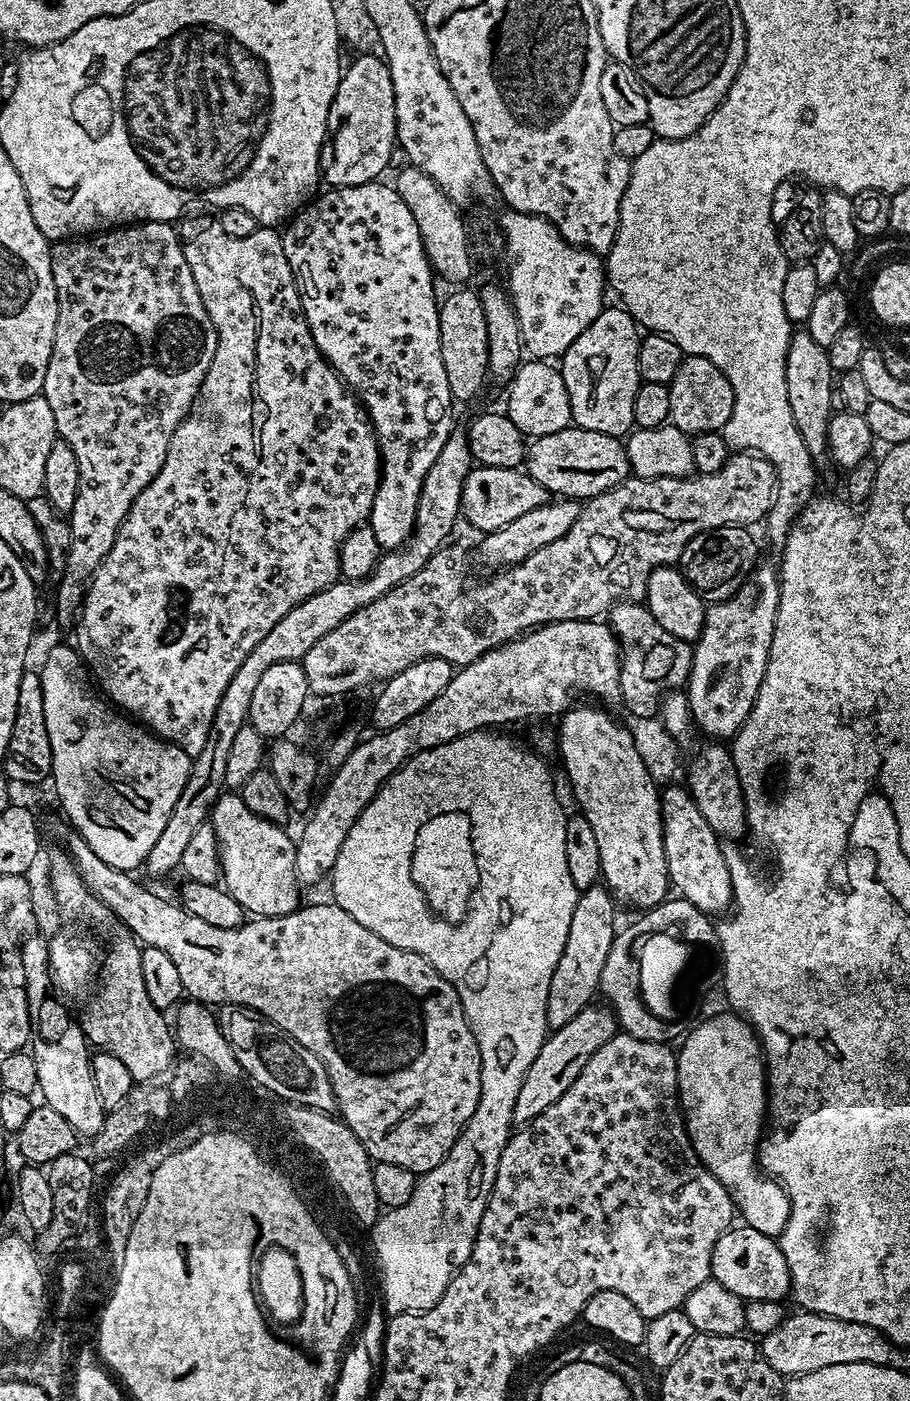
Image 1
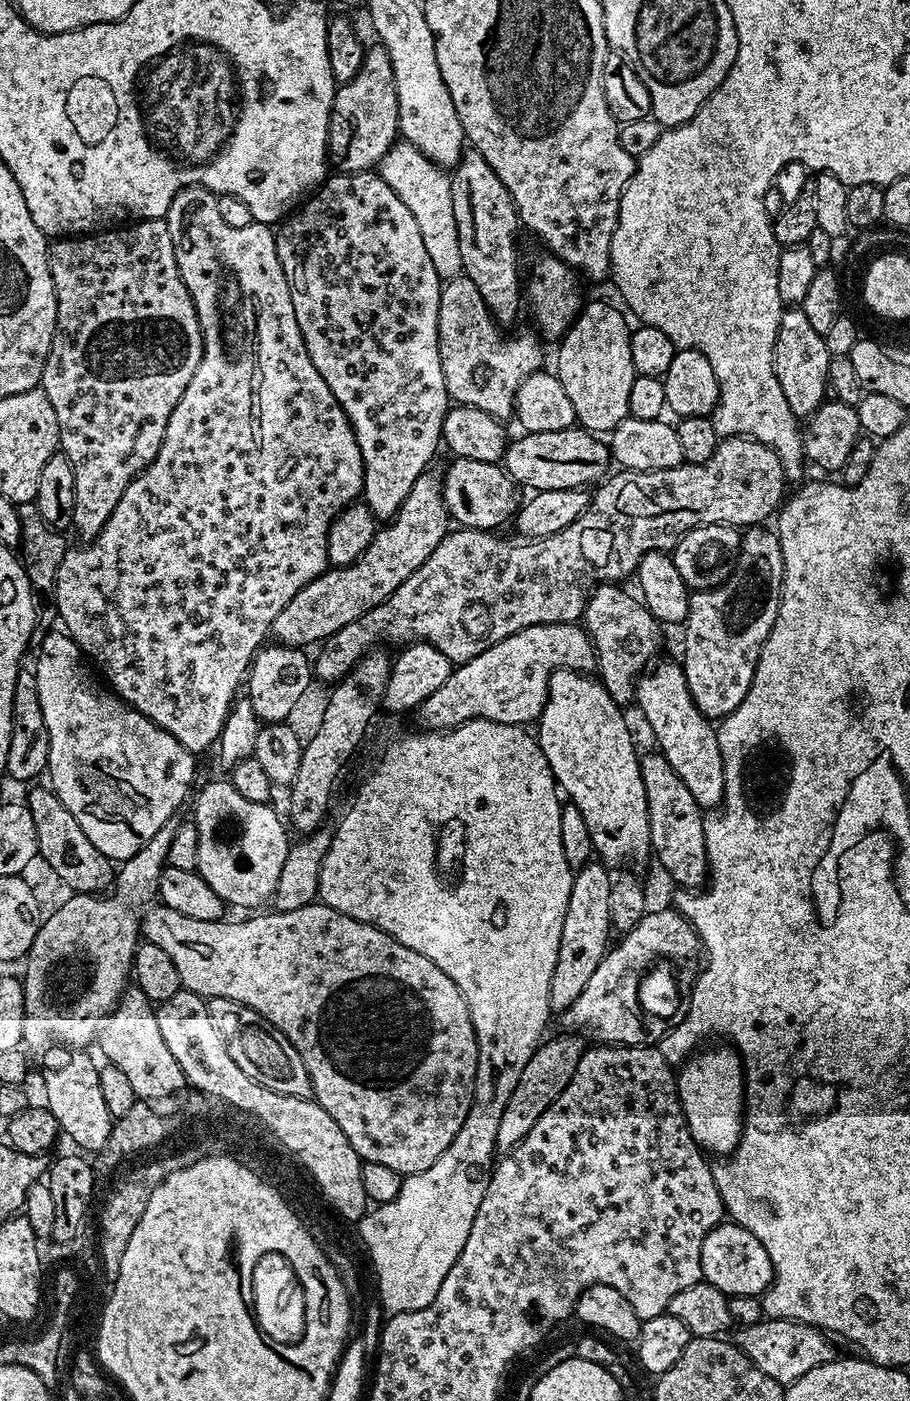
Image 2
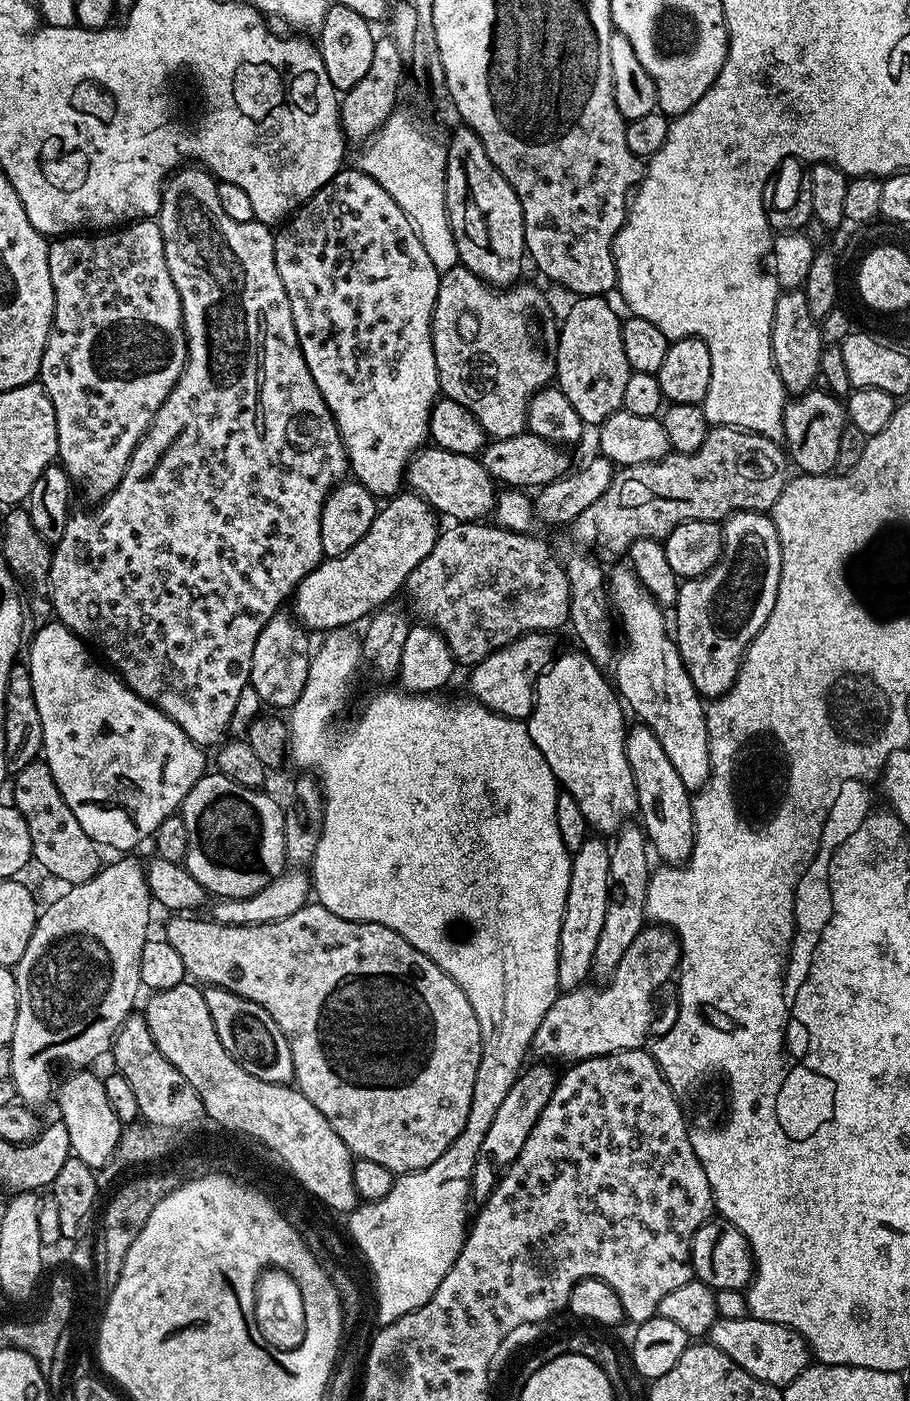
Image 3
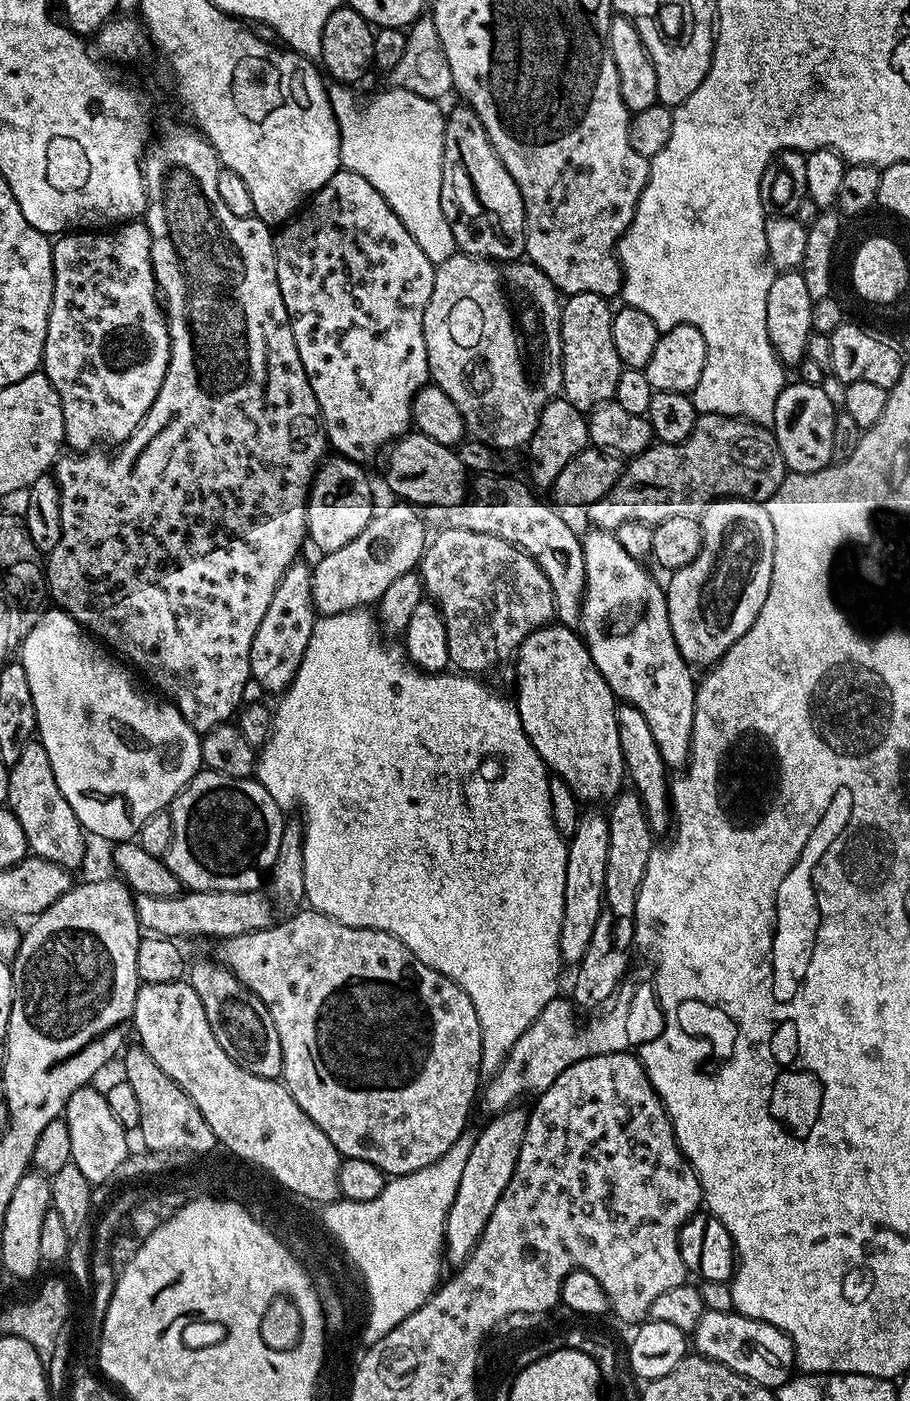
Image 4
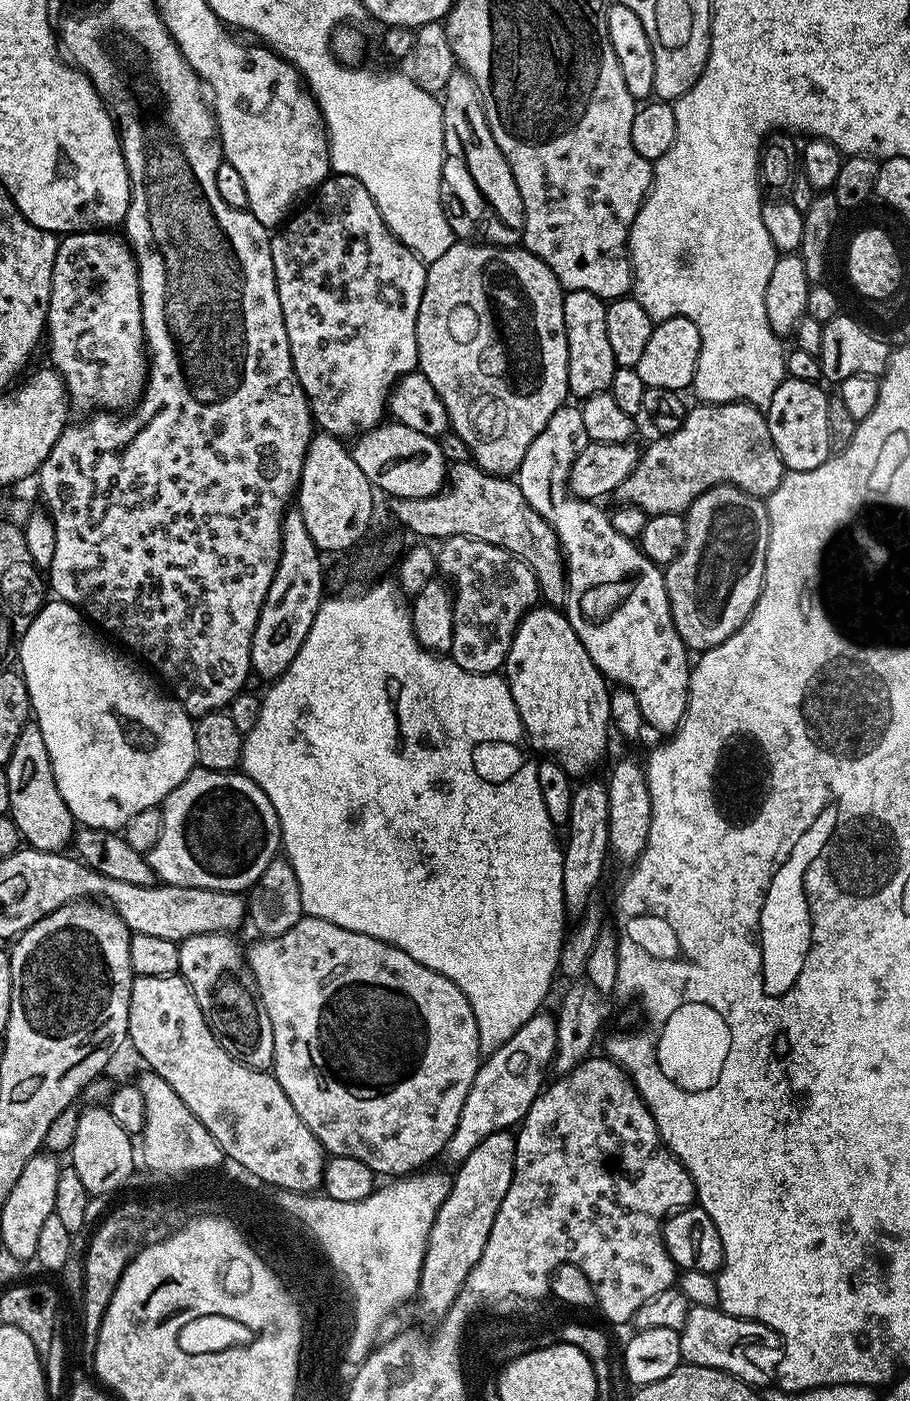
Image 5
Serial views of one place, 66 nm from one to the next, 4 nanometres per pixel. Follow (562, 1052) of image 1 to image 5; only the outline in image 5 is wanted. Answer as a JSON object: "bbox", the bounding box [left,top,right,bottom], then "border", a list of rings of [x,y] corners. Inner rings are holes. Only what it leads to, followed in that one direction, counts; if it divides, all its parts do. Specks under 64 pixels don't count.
{"bbox":[418,1131,516,1318],"border":[[[511,1131],[495,1132],[490,1138],[482,1138],[474,1150],[455,1169],[451,1177],[452,1185],[446,1194],[446,1202],[438,1210],[434,1218],[434,1226],[430,1230],[430,1238],[426,1246],[426,1254],[422,1262],[420,1290],[418,1301],[420,1308],[428,1316],[439,1318],[445,1316],[458,1294],[458,1290],[466,1282],[470,1270],[482,1258],[482,1250],[486,1250],[486,1238],[490,1238],[490,1226],[494,1226],[494,1218],[498,1218],[498,1206],[502,1206],[502,1198],[506,1198],[506,1190],[510,1190],[510,1182],[514,1178],[514,1158],[516,1157],[516,1137]]]}

